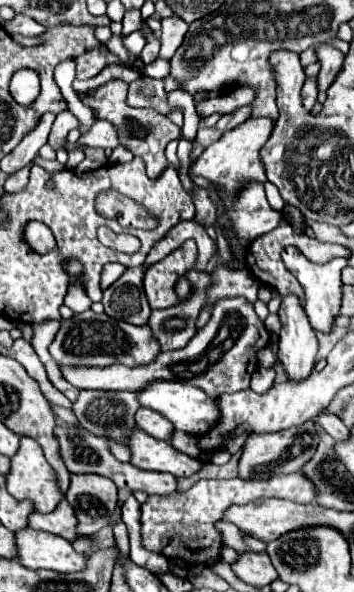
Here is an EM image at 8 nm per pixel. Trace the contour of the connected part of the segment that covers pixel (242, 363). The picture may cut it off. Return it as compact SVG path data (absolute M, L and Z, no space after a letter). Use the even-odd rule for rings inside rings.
M245 297L221 299L213 305L211 321L197 331L197 335L185 345L181 351L165 351L153 363L141 367L61 367L63 377L75 385L77 389L103 389L103 391L139 391L149 381L169 379L187 385L195 385L205 391L209 397L217 397L221 393L235 393L249 387L249 353L255 355L255 345L261 347L259 337L265 333L265 345L269 341L269 333L253 311L253 303Z

